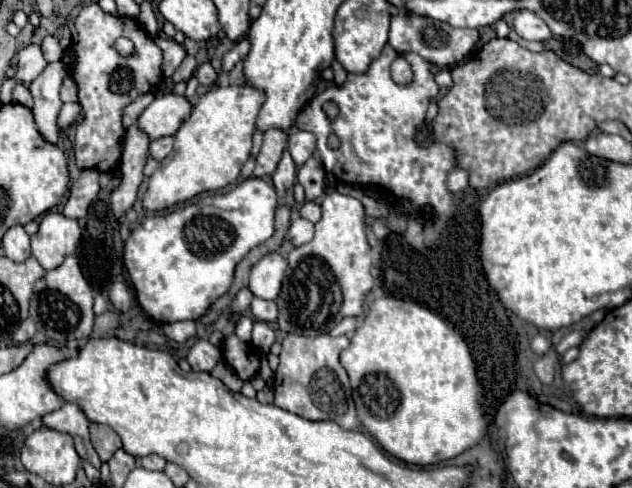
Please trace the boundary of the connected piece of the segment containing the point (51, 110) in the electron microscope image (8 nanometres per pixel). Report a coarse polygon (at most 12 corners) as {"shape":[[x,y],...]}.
{"shape":[[48,63],[28,87],[38,131],[50,143],[60,141],[56,117],[58,91],[66,63]]}

